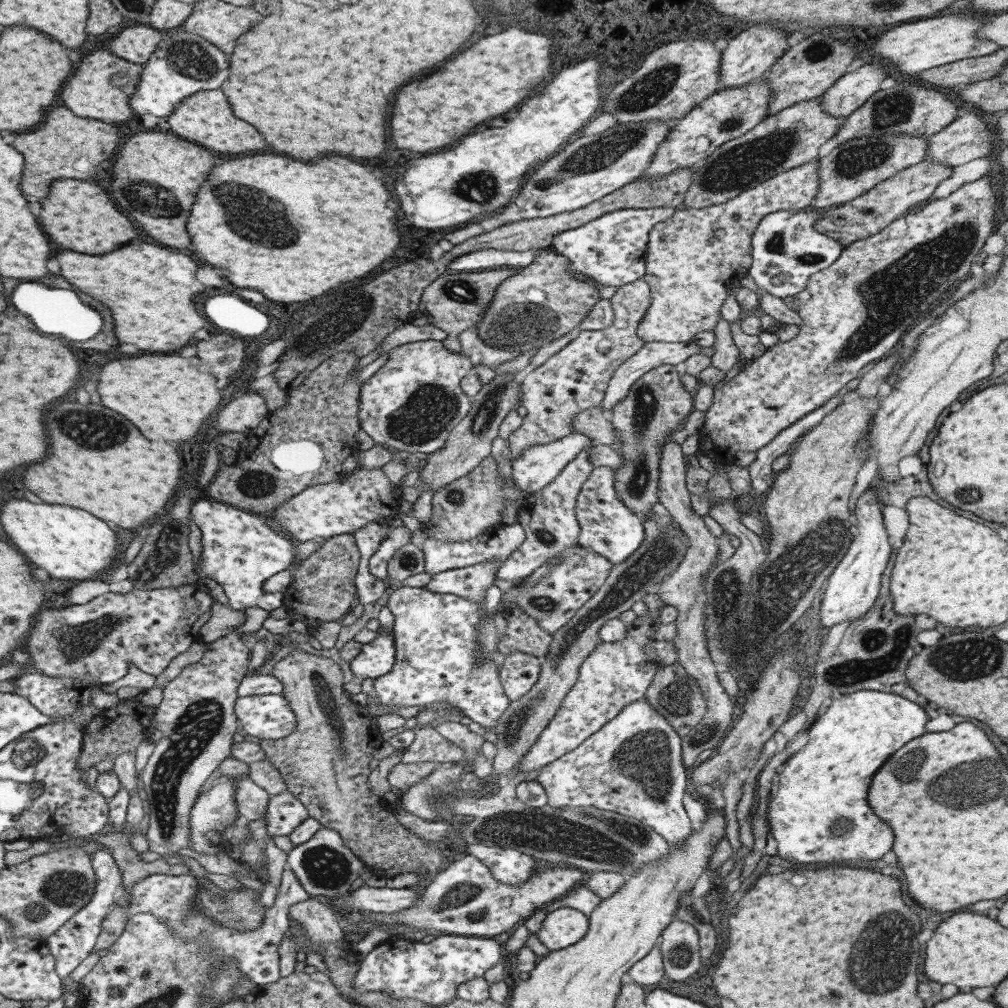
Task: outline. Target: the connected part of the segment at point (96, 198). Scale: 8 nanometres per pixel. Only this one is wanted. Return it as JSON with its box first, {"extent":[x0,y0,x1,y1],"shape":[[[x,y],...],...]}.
{"extent":[40,180,138,254],"shape":[[[56,180],[50,186],[48,198],[42,200],[40,220],[46,228],[44,232],[64,248],[82,252],[82,254],[108,254],[118,246],[128,244],[138,238],[138,230],[134,224],[122,216],[116,206],[110,202],[106,192],[82,180]]]}

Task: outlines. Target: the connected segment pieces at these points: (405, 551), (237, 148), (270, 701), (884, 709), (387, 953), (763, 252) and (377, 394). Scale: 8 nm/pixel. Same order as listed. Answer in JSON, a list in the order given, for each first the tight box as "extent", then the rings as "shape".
[{"extent":[387,541,425,580],"shape":[[[408,541],[402,548],[398,548],[389,559],[387,564],[387,574],[394,580],[406,580],[409,576],[414,576],[424,572],[425,559],[422,548],[416,547]]]},{"extent":[167,90,266,154],"shape":[[[201,90],[182,99],[177,107],[167,116],[169,132],[181,139],[206,147],[215,153],[240,154],[250,150],[266,148],[262,134],[248,122],[240,122],[224,96],[222,90]]]},{"extent":[235,694,296,741],"shape":[[[281,694],[238,697],[235,713],[240,729],[260,741],[288,736],[296,726],[296,717]]]},{"extent":[766,690,930,864],"shape":[[[859,690],[858,692],[852,694],[842,695],[842,698],[833,699],[831,702],[827,703],[823,709],[820,709],[819,712],[822,712],[814,726],[810,728],[808,732],[808,744],[802,748],[802,754],[796,752],[790,760],[786,762],[786,768],[780,770],[778,774],[778,782],[775,782],[776,786],[774,788],[774,798],[768,804],[768,810],[766,813],[769,832],[772,834],[772,838],[776,838],[778,842],[778,856],[780,858],[786,858],[790,862],[796,862],[796,864],[812,864],[812,862],[828,862],[828,864],[860,864],[860,862],[868,862],[868,860],[880,860],[884,854],[888,854],[892,850],[892,830],[876,816],[872,814],[868,802],[866,802],[866,794],[868,794],[868,786],[870,786],[870,780],[878,768],[883,766],[886,759],[892,754],[895,754],[902,746],[911,742],[912,739],[918,738],[926,733],[926,722],[930,720],[926,711],[922,709],[919,704],[904,698],[903,696],[898,696],[892,694],[891,692],[880,692],[879,690]]]},{"extent":[353,935,504,1006],"shape":[[[439,935],[428,943],[390,937],[373,949],[359,964],[353,987],[358,992],[382,992],[394,998],[415,998],[428,1006],[444,1006],[457,998],[457,988],[463,982],[485,976],[485,972],[496,966],[504,955],[498,941],[489,937]]]},{"extent":[748,208,846,299],"shape":[[[808,208],[800,211],[779,210],[778,212],[767,214],[758,223],[756,230],[752,233],[753,262],[748,270],[748,274],[754,280],[754,284],[758,286],[759,293],[768,293],[768,295],[780,299],[784,299],[785,297],[793,298],[806,288],[812,274],[824,270],[824,267],[832,266],[836,262],[836,258],[842,254],[846,246],[843,246],[843,244],[825,234],[820,234],[813,227],[813,222],[819,217],[820,213],[822,213],[822,210],[814,209],[813,211],[808,211]]]},{"extent":[358,340,474,458],"shape":[[[426,340],[421,342],[410,342],[410,344],[404,344],[398,346],[398,348],[392,349],[388,352],[388,360],[384,366],[382,366],[374,375],[368,379],[365,383],[361,384],[360,391],[360,412],[358,417],[360,418],[361,428],[374,440],[377,444],[387,444],[396,448],[396,450],[405,450],[413,455],[413,458],[425,457],[431,452],[436,452],[439,448],[444,446],[445,440],[448,438],[450,431],[470,412],[472,408],[471,397],[464,394],[462,387],[460,386],[461,380],[470,372],[473,372],[474,364],[464,353],[454,353],[443,346],[441,341]]]}]

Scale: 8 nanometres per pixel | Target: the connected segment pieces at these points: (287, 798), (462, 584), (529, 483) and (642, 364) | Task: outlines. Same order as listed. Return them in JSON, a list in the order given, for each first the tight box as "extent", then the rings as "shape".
[{"extent":[266,790,309,836],"shape":[[[286,790],[276,796],[270,796],[266,820],[266,833],[268,836],[286,836],[294,832],[309,818],[307,809],[300,800]]]},{"extent":[425,560,503,603],"shape":[[[487,560],[480,564],[444,571],[432,575],[425,589],[438,593],[457,594],[475,603],[483,603],[485,592],[497,578],[497,570],[503,562]]]},{"extent":[512,431,593,500],"shape":[[[574,431],[568,434],[567,437],[559,438],[557,441],[526,447],[519,457],[512,460],[513,481],[517,489],[523,494],[523,500],[552,482],[560,474],[560,471],[569,462],[572,462],[591,442],[593,440],[589,436]]]},{"extent":[600,342,713,418],"shape":[[[652,342],[646,343],[636,354],[625,360],[608,381],[604,399],[600,404],[603,416],[612,418],[612,408],[622,402],[628,394],[630,387],[649,370],[660,365],[678,365],[689,356],[706,353],[710,358],[713,355],[712,347],[700,347],[695,342],[670,343]]]}]

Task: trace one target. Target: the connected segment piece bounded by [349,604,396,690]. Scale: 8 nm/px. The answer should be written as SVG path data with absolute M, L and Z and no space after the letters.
M382 607L379 612L378 620L382 635L377 636L372 642L363 644L362 650L350 661L350 670L358 675L357 685L354 681L350 682L353 690L360 690L363 677L380 678L392 670L395 661L395 640L393 633L394 615L387 607Z

